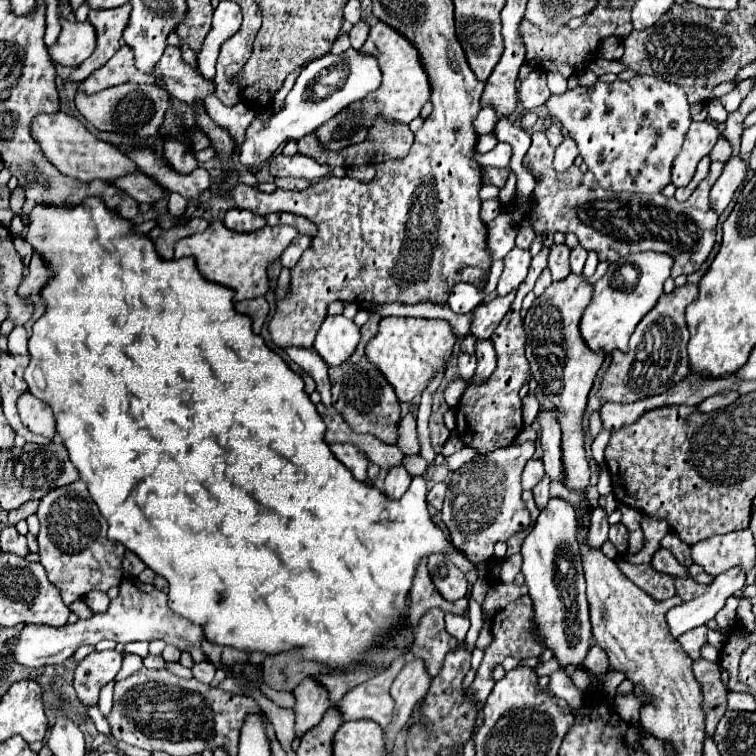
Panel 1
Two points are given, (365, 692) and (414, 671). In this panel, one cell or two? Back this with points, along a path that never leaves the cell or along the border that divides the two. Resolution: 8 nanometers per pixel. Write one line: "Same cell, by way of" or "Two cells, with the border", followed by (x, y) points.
Two cells, with the border (384, 730), (388, 728), (392, 720), (395, 705), (390, 695), (390, 687), (398, 673), (402, 670), (402, 667), (415, 658)

